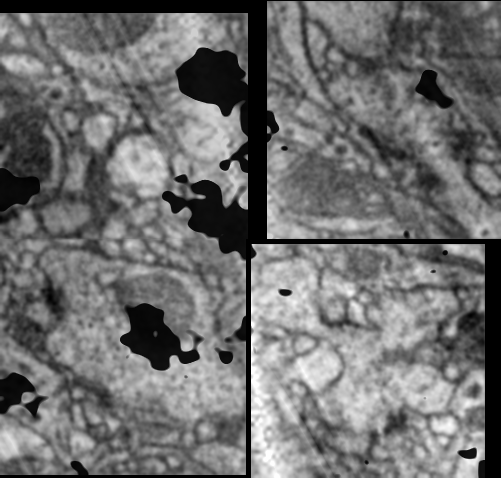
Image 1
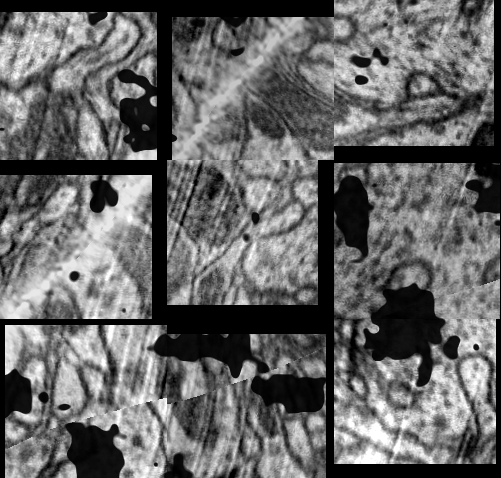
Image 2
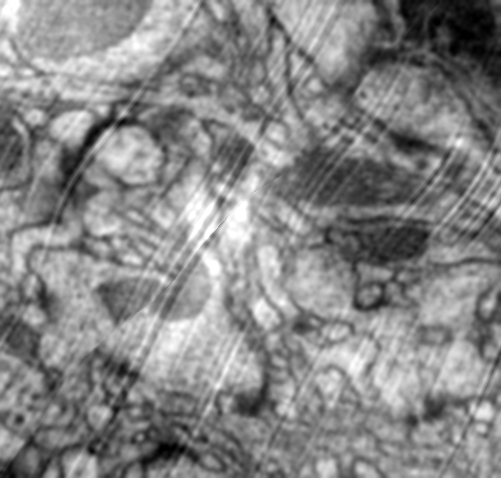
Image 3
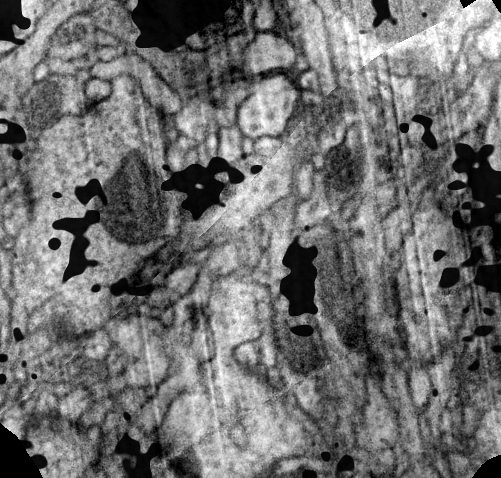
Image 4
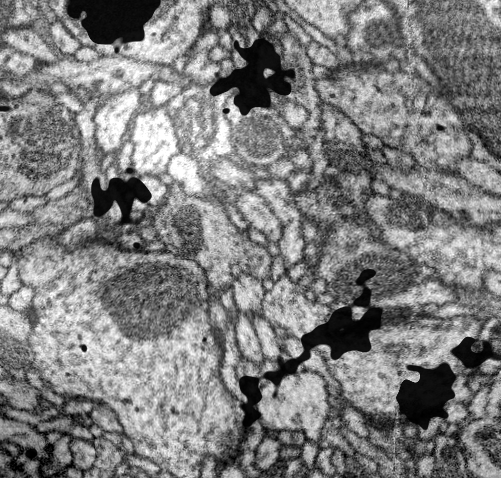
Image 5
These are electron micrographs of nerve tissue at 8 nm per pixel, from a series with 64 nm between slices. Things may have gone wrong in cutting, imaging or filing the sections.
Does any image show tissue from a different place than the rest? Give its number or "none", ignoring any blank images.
2

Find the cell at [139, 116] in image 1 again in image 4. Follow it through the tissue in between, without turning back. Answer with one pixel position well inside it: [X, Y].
[307, 81]

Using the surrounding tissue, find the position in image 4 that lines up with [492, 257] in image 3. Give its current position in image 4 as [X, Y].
[327, 437]

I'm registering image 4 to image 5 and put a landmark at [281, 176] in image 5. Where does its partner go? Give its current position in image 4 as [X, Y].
[318, 213]

